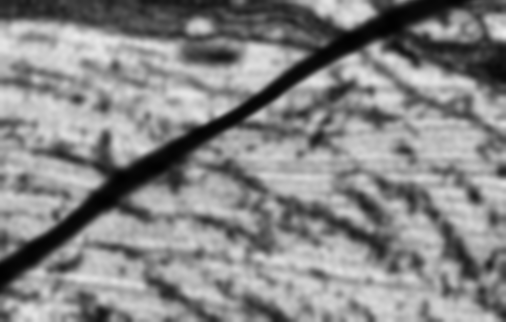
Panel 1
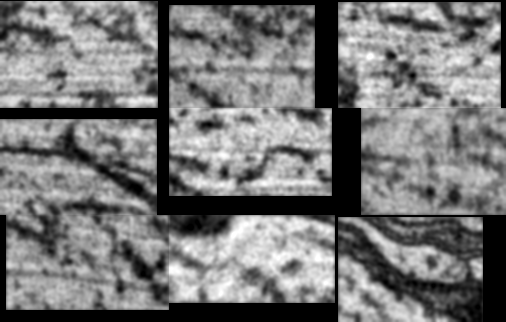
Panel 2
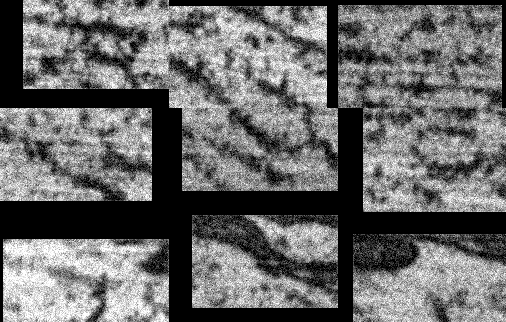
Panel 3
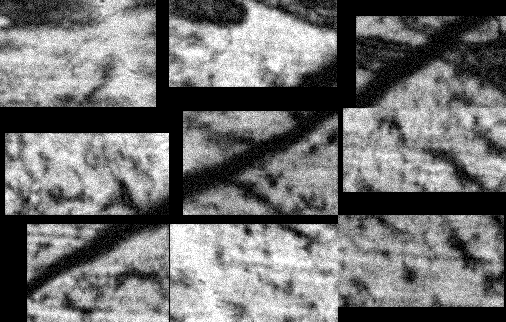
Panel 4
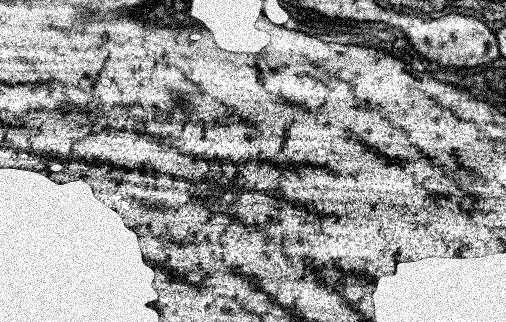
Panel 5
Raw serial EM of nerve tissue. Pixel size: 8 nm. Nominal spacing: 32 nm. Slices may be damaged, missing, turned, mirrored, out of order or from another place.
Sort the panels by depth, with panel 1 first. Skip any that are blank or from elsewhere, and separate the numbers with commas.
1, 2, 4, 3, 5

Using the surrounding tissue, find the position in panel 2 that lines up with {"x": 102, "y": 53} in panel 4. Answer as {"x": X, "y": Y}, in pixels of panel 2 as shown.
{"x": 448, "y": 122}

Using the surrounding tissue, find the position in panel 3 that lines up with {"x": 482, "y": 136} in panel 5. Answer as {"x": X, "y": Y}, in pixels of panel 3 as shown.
{"x": 132, "y": 117}

